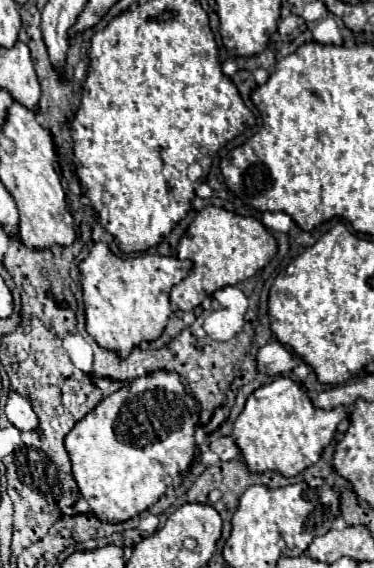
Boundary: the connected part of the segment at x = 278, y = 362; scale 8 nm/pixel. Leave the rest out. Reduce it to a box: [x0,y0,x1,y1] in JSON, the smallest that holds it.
[258,339,298,375]

